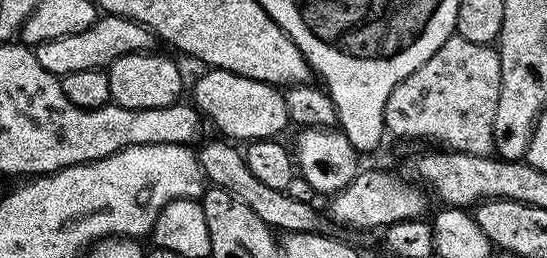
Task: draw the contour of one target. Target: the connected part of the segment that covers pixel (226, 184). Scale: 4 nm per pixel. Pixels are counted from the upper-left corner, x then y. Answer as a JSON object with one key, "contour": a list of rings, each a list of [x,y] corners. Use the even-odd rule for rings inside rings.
{"contour":[[[220,141],[224,142],[208,142],[201,150],[198,150],[200,168],[204,171],[209,183],[215,184],[221,190],[228,190],[235,198],[241,198],[243,202],[250,204],[250,208],[254,208],[256,215],[267,226],[272,227],[273,231],[290,234],[323,234],[325,236],[333,233],[334,222],[327,213],[319,214],[312,202],[294,200],[294,196],[290,196],[287,190],[270,188],[262,184],[262,180],[258,180],[254,172],[250,172],[248,161],[244,158],[243,153],[239,149],[236,151],[231,141]]]}

